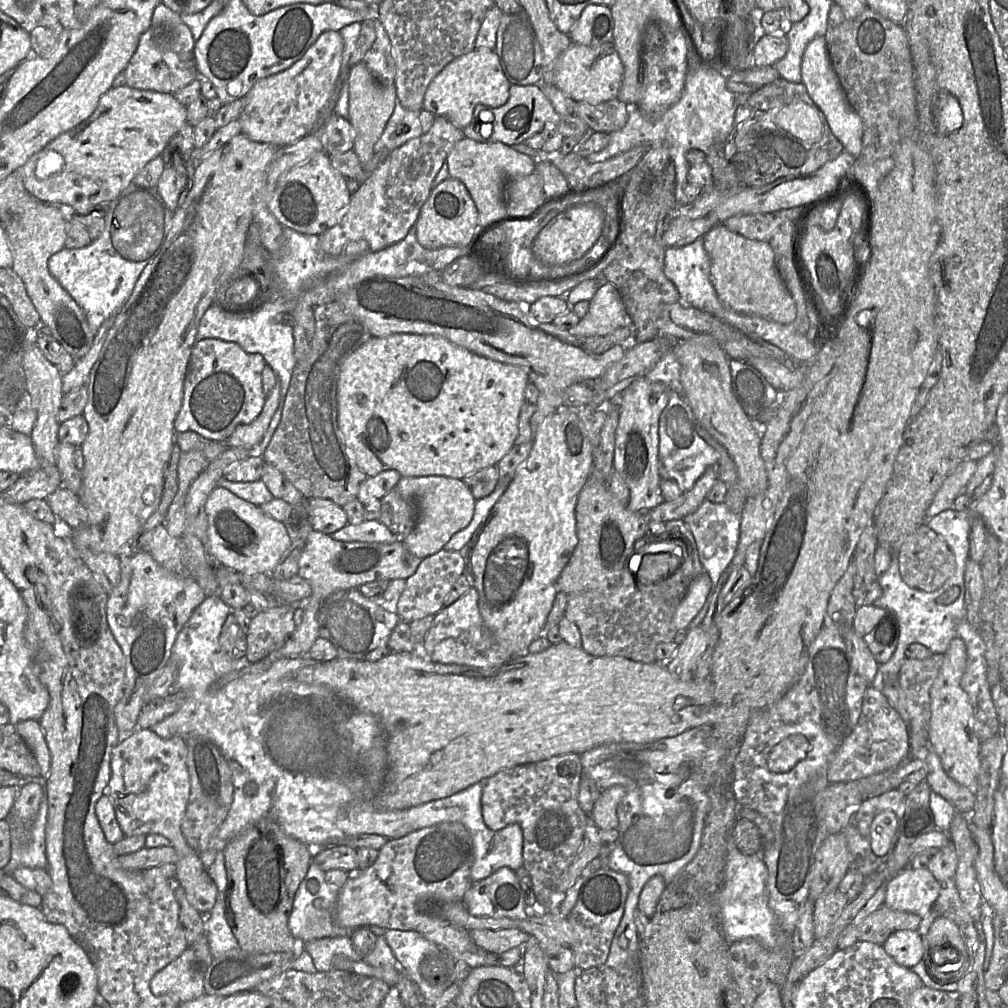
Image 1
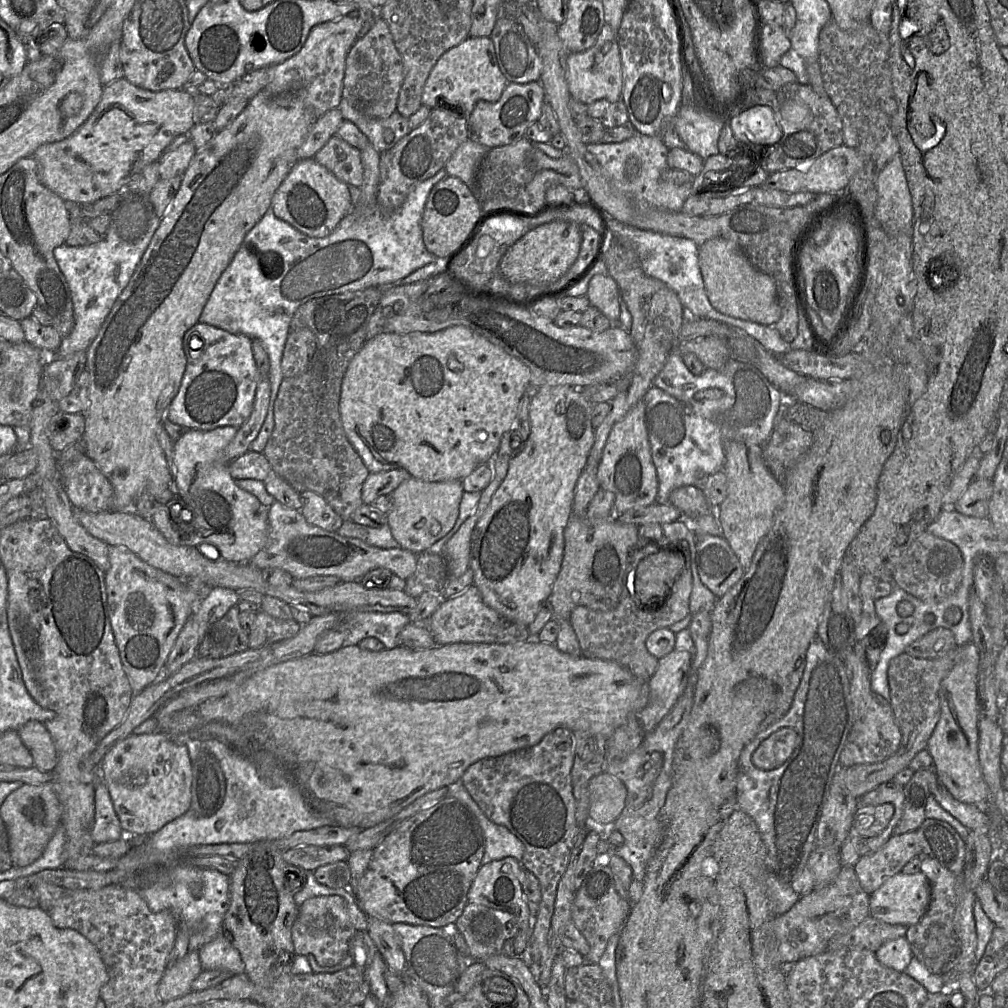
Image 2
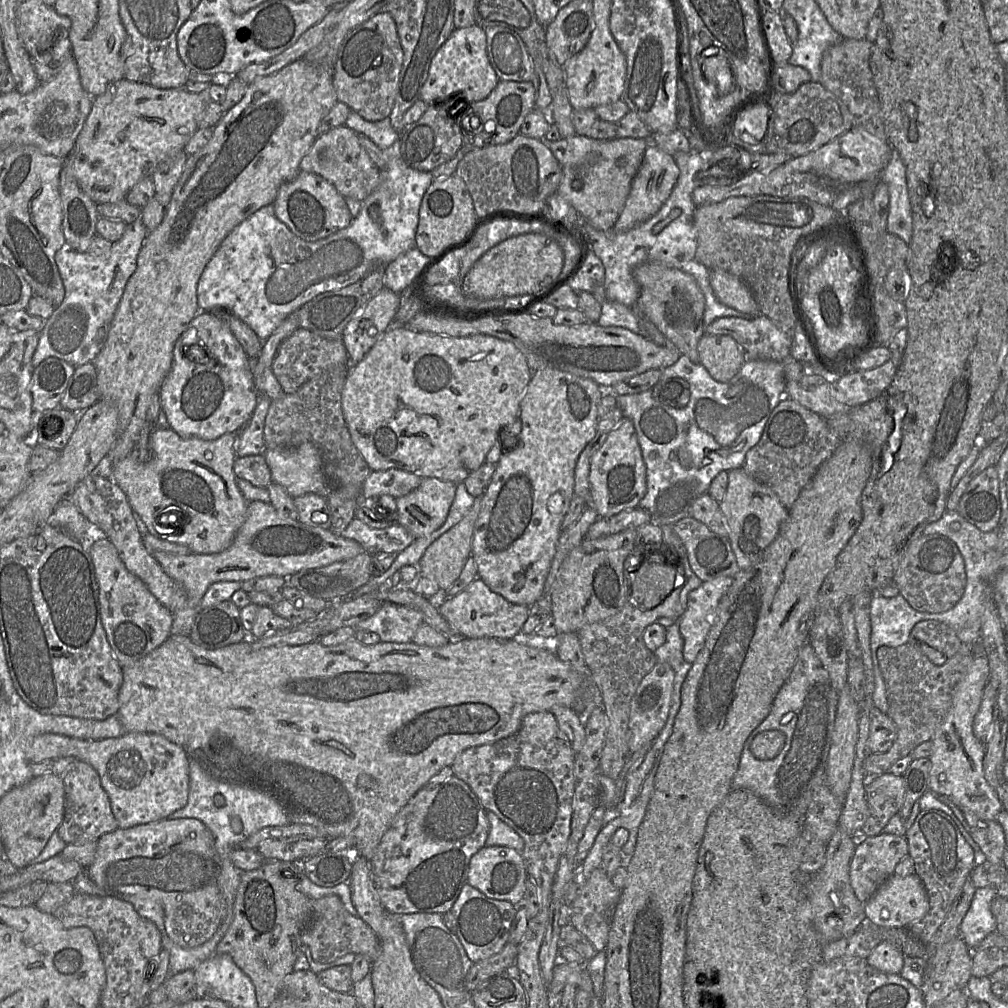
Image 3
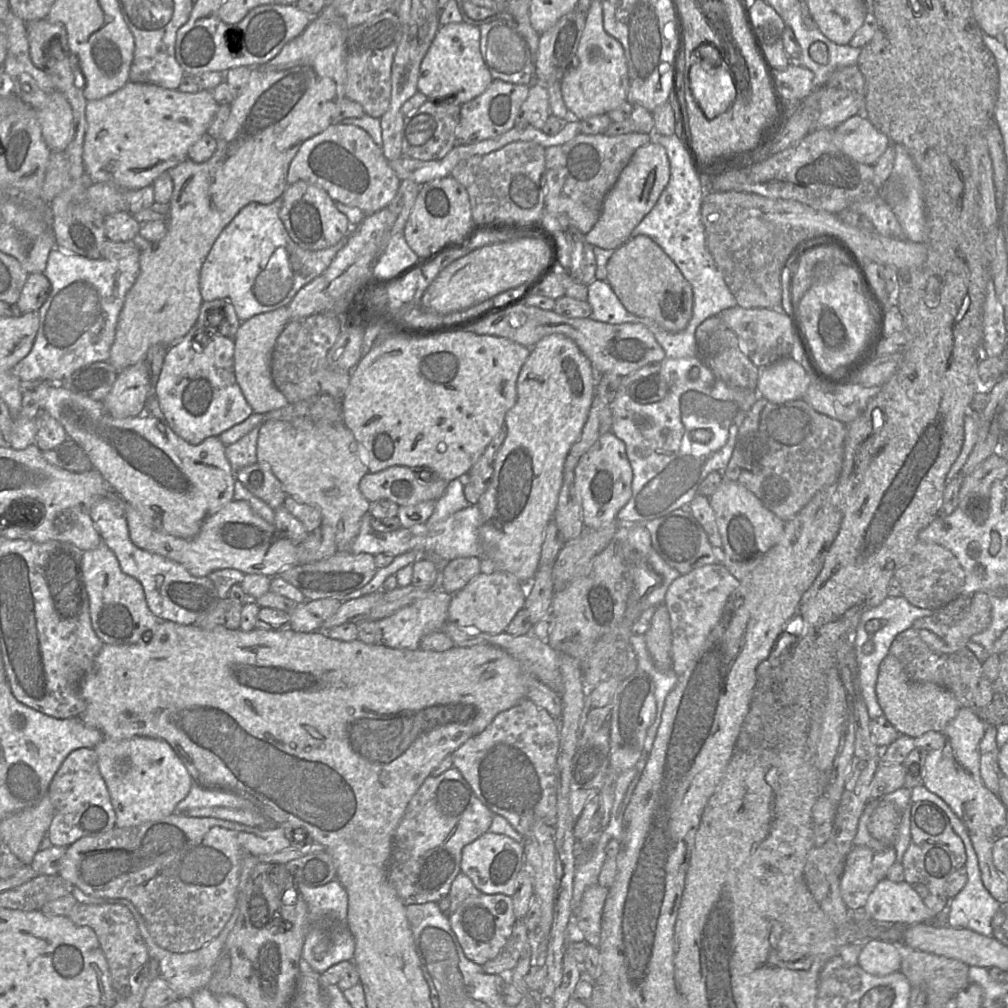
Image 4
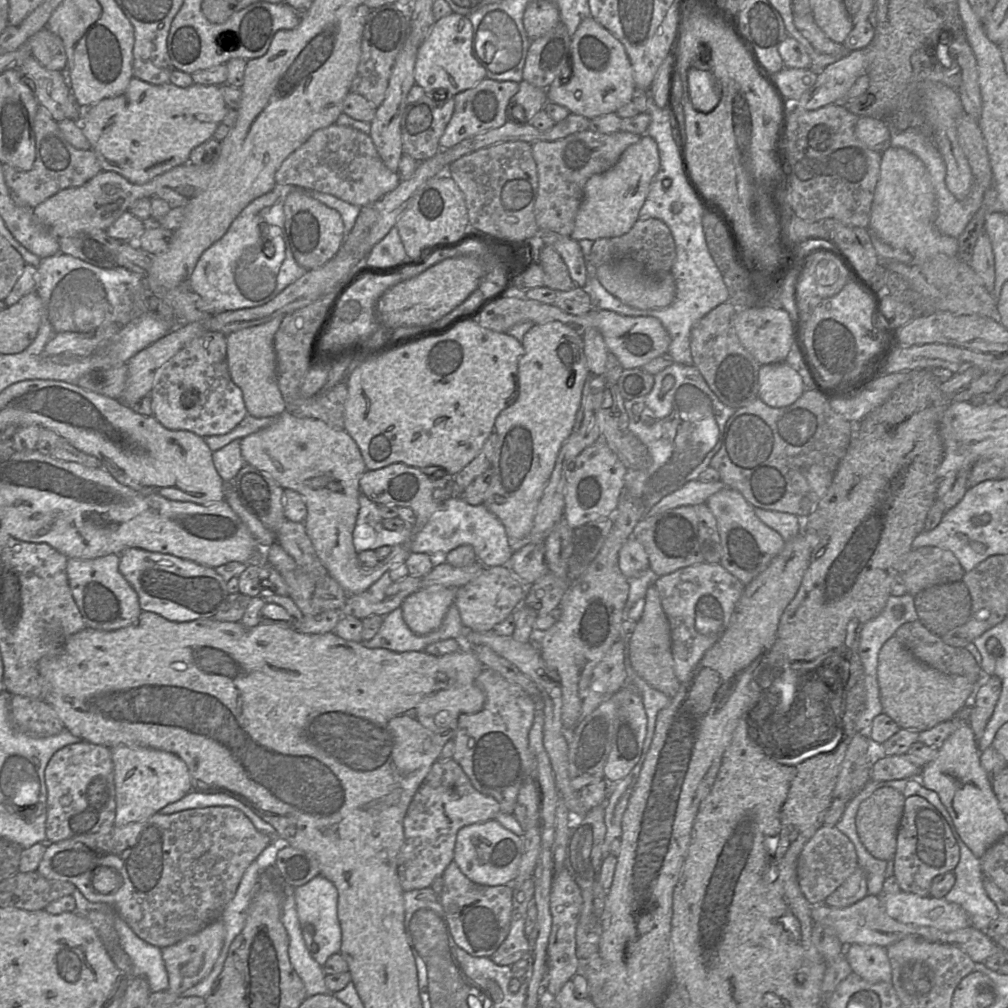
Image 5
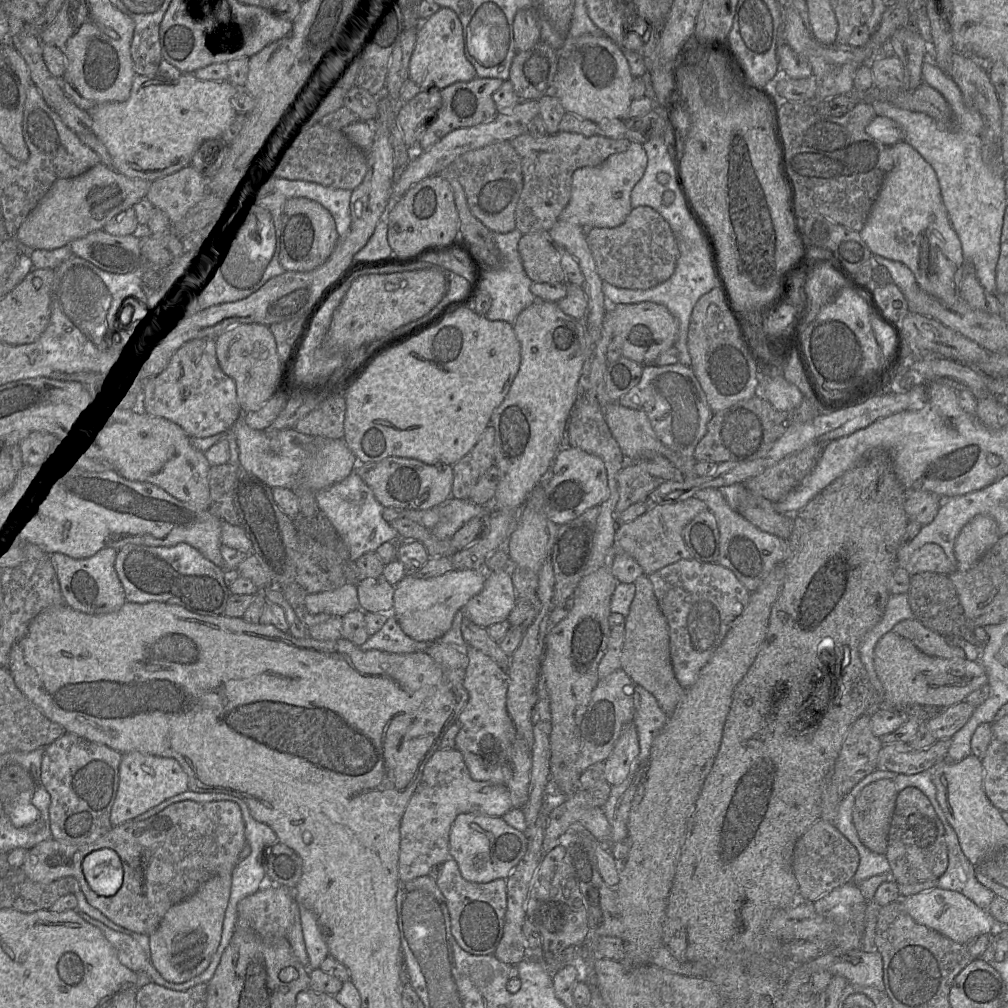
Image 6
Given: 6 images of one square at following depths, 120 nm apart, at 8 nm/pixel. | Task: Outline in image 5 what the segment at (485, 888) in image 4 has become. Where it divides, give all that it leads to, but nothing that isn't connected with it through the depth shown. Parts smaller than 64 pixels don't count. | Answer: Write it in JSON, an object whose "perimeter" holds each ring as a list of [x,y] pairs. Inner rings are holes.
{"perimeter":[[[492,819],[464,826],[458,831],[453,861],[460,871],[476,884],[511,885],[518,873],[523,848],[522,836],[515,835]]]}

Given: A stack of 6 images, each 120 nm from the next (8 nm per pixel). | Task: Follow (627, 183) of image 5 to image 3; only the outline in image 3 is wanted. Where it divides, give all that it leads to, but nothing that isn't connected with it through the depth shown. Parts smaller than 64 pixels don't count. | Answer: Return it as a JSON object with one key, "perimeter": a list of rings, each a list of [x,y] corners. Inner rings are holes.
{"perimeter":[[[655,145],[648,146],[645,149],[642,163],[632,180],[624,208],[611,228],[613,232],[624,233],[654,215],[670,195],[678,177],[679,168],[673,156]]]}

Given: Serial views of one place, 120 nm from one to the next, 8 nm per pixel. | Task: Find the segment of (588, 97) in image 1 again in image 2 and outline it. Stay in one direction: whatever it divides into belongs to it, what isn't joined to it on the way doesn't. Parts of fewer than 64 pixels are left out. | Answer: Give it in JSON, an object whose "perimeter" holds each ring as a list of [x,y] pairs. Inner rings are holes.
{"perimeter":[[[605,23],[594,45],[567,56],[567,83],[570,96],[586,105],[597,100],[616,102],[621,99],[623,77],[620,49],[610,25]]]}

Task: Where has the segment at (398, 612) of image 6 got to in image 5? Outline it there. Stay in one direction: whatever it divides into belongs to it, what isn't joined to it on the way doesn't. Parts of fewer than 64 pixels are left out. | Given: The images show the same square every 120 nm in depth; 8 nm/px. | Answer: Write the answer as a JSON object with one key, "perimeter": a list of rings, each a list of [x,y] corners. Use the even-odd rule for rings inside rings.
{"perimeter":[[[434,586],[419,589],[406,597],[400,608],[410,630],[417,635],[436,631],[455,602],[457,590]]]}

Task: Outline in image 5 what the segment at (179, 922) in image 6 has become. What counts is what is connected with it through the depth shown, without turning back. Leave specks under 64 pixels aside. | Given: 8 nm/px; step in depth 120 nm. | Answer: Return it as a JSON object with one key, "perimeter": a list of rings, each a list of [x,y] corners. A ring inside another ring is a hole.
{"perimeter":[[[219,918],[198,933],[174,945],[162,948],[161,954],[169,980],[169,988],[167,991],[180,996],[185,990],[206,978],[220,954],[224,939],[225,927]]]}

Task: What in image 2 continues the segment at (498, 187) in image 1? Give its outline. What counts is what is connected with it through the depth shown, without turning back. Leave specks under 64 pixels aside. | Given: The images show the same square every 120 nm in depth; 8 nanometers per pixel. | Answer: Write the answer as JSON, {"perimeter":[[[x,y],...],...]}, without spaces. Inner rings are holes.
{"perimeter":[[[469,138],[463,142],[445,164],[447,176],[463,181],[474,193],[478,167],[490,149]]]}

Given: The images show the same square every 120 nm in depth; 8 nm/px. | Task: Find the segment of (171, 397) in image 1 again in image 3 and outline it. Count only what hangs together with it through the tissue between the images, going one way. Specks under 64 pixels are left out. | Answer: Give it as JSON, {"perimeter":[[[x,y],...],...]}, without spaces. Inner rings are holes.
{"perimeter":[[[300,58],[285,66],[278,72],[269,76],[258,78],[250,84],[247,87],[244,97],[235,106],[225,112],[218,124],[213,128],[213,136],[208,144],[200,151],[194,153],[193,155],[189,155],[181,178],[172,192],[168,209],[162,223],[153,232],[149,232],[145,242],[143,243],[138,255],[136,271],[126,284],[122,299],[111,322],[105,345],[92,361],[97,370],[97,383],[101,399],[114,404],[118,410],[119,432],[113,446],[107,454],[112,462],[112,465],[115,465],[119,461],[126,458],[136,448],[146,422],[147,412],[152,397],[160,391],[164,379],[171,370],[175,343],[200,311],[197,297],[197,285],[206,265],[214,256],[223,240],[235,227],[250,217],[257,210],[264,206],[273,204],[277,198],[279,189],[285,183],[296,178],[300,172],[301,160],[309,152],[312,145],[318,138],[318,127],[322,119],[337,102],[338,100],[333,86],[333,75],[331,74],[331,71],[318,68],[317,66],[307,62],[305,59]]]}

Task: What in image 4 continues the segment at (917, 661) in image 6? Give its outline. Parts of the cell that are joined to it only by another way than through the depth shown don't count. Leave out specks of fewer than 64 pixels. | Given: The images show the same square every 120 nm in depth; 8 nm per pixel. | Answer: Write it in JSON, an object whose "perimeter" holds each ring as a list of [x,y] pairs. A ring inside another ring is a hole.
{"perimeter":[[[888,654],[880,664],[877,697],[884,715],[899,734],[912,738],[929,731],[943,731],[962,707],[947,689],[934,683],[917,683],[910,680],[901,662]]]}

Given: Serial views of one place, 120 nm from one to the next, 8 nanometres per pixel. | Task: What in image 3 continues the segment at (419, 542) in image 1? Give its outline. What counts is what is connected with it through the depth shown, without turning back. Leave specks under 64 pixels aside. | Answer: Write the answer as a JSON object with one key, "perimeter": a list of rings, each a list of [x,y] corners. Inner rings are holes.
{"perimeter":[[[423,478],[418,488],[396,499],[397,521],[415,539],[439,529],[455,499],[457,484],[438,478]]]}

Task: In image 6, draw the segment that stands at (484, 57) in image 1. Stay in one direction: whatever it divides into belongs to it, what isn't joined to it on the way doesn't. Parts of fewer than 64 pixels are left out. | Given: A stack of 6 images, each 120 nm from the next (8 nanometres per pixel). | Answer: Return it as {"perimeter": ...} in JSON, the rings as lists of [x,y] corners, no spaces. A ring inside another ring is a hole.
{"perimeter":[[[441,7],[431,17],[423,20],[417,31],[409,63],[409,78],[422,90],[431,87],[442,90],[453,83],[471,81],[476,77],[476,70],[465,55],[462,23],[452,9]]]}

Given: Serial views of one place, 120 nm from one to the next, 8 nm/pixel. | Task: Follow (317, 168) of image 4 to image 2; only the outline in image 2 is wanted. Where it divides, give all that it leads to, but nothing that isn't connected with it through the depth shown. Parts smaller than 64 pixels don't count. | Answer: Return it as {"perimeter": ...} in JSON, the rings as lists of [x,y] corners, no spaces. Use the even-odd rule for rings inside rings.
{"perimeter":[[[336,134],[315,154],[314,159],[348,186],[361,187],[363,183],[361,151]]]}

